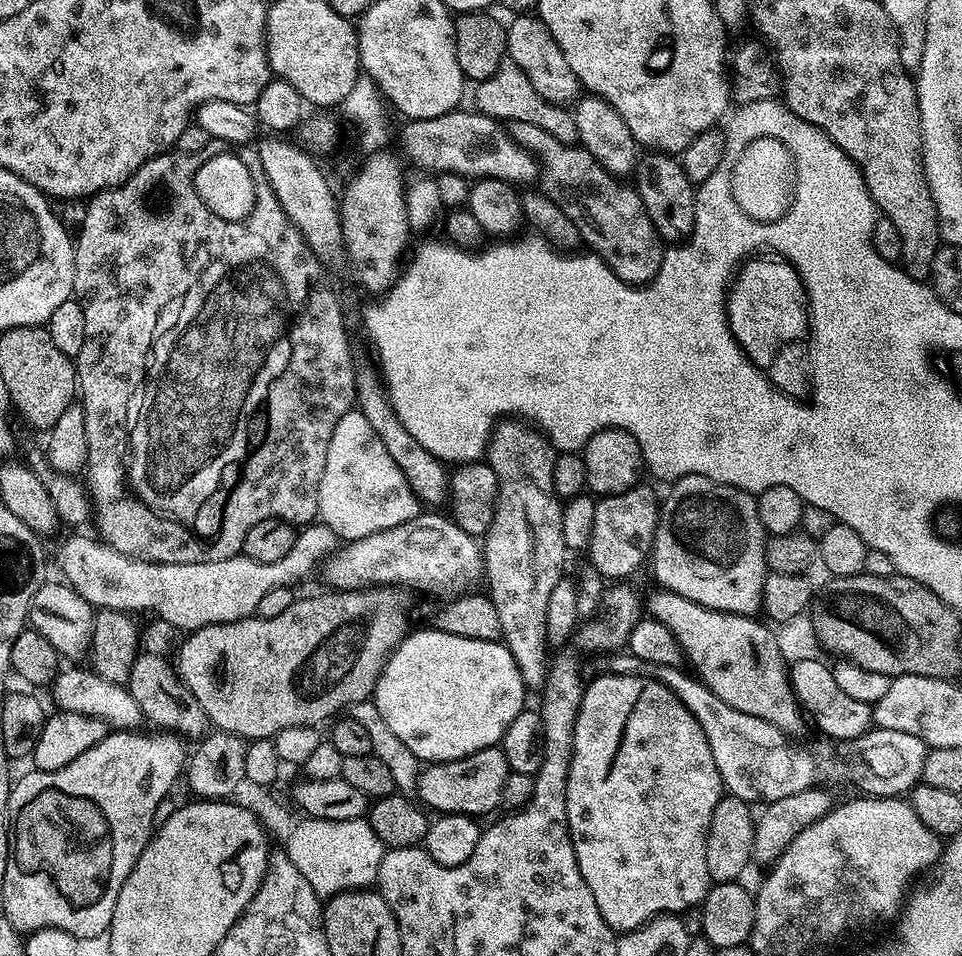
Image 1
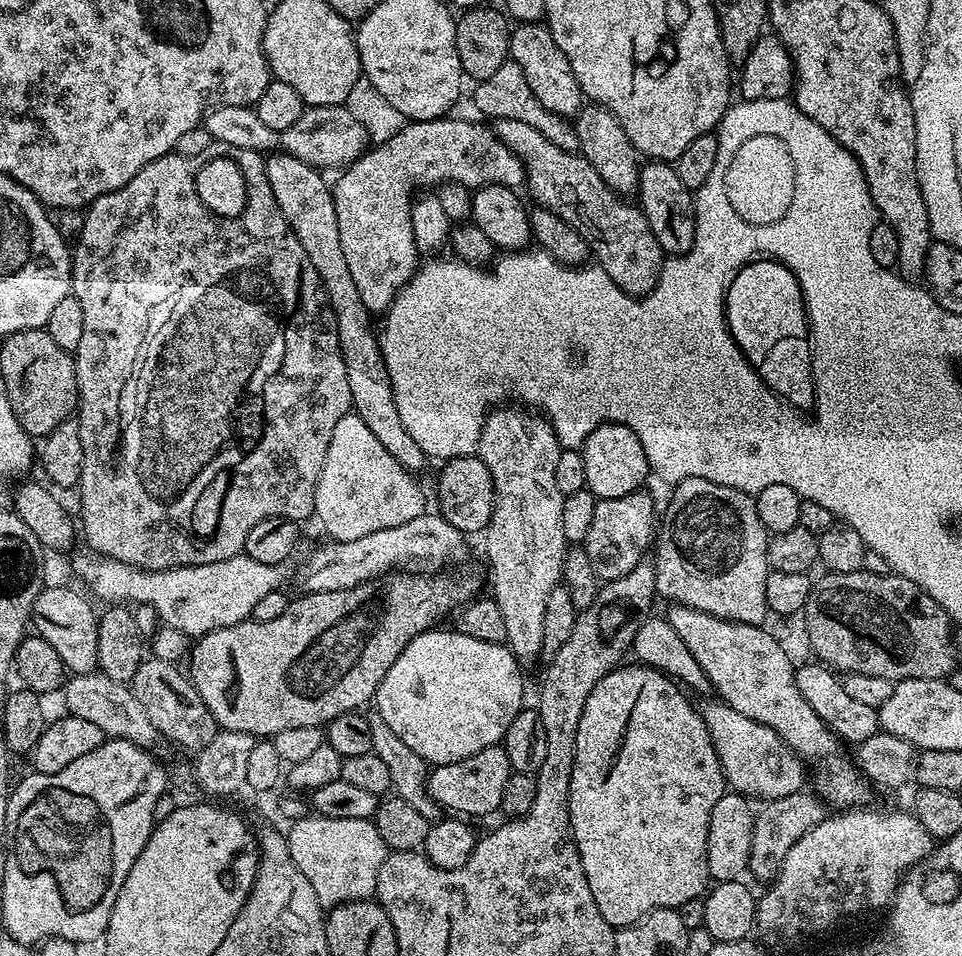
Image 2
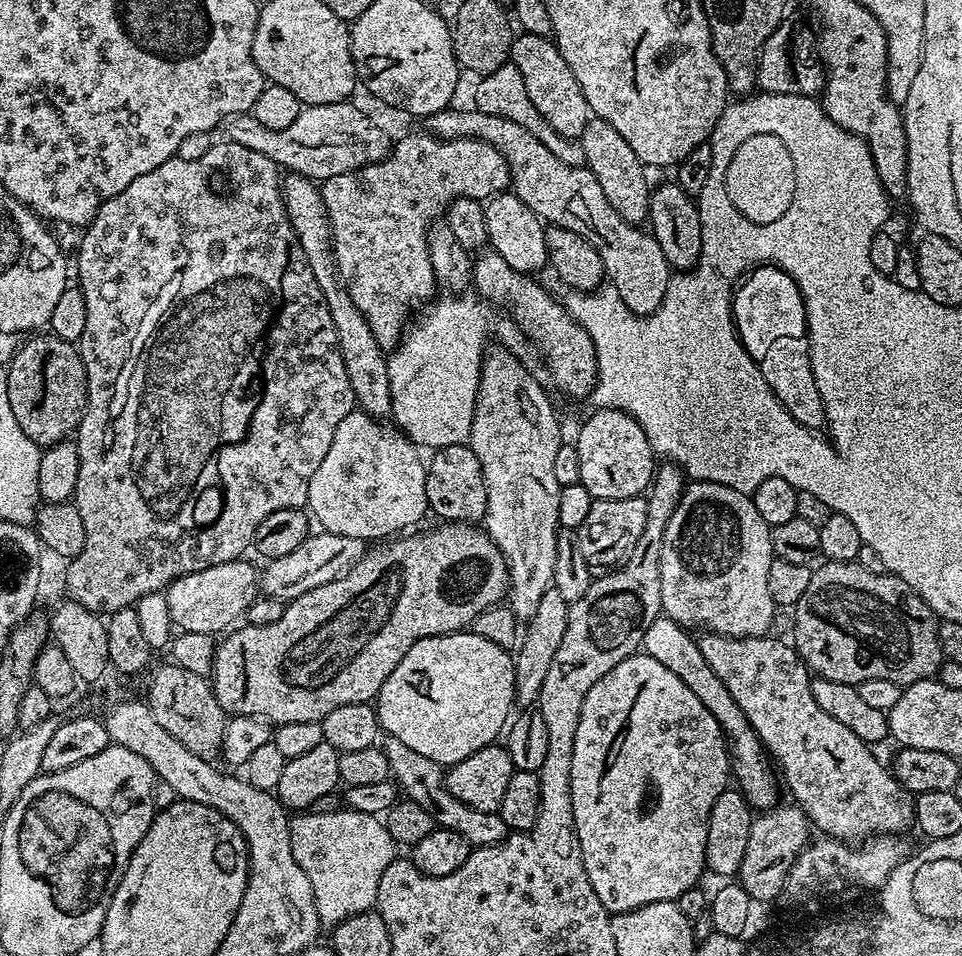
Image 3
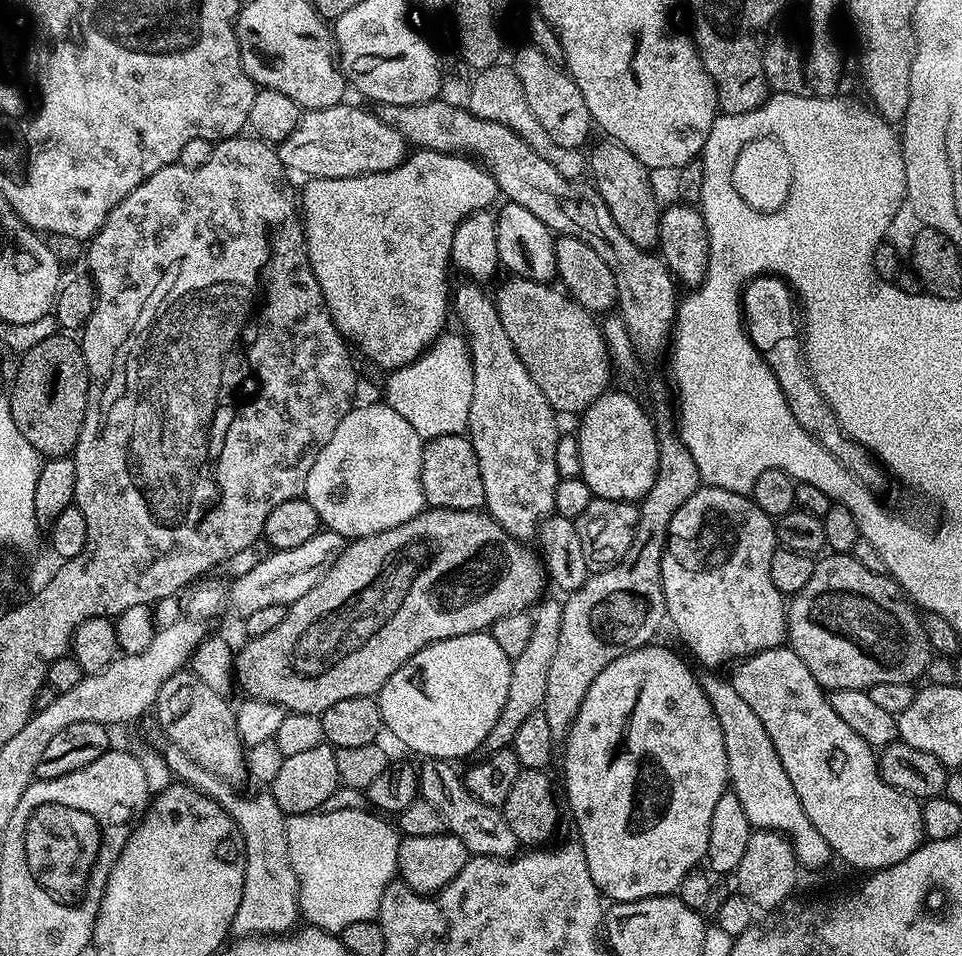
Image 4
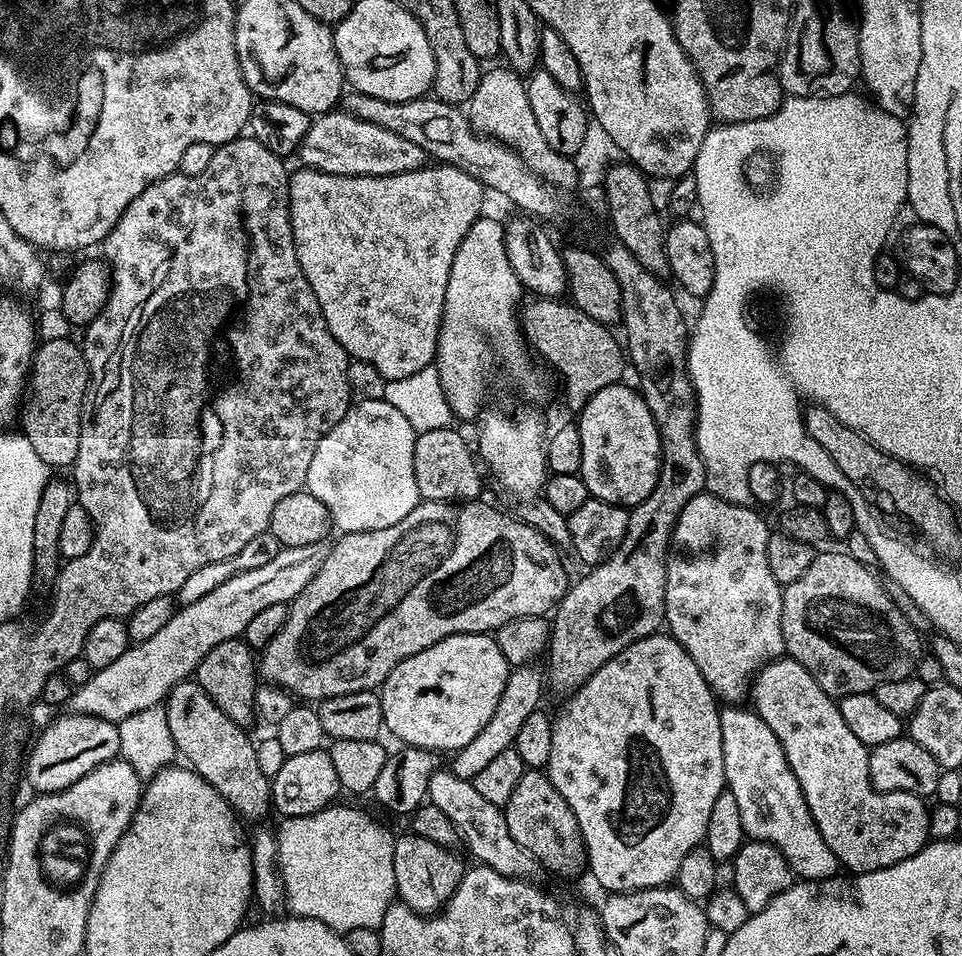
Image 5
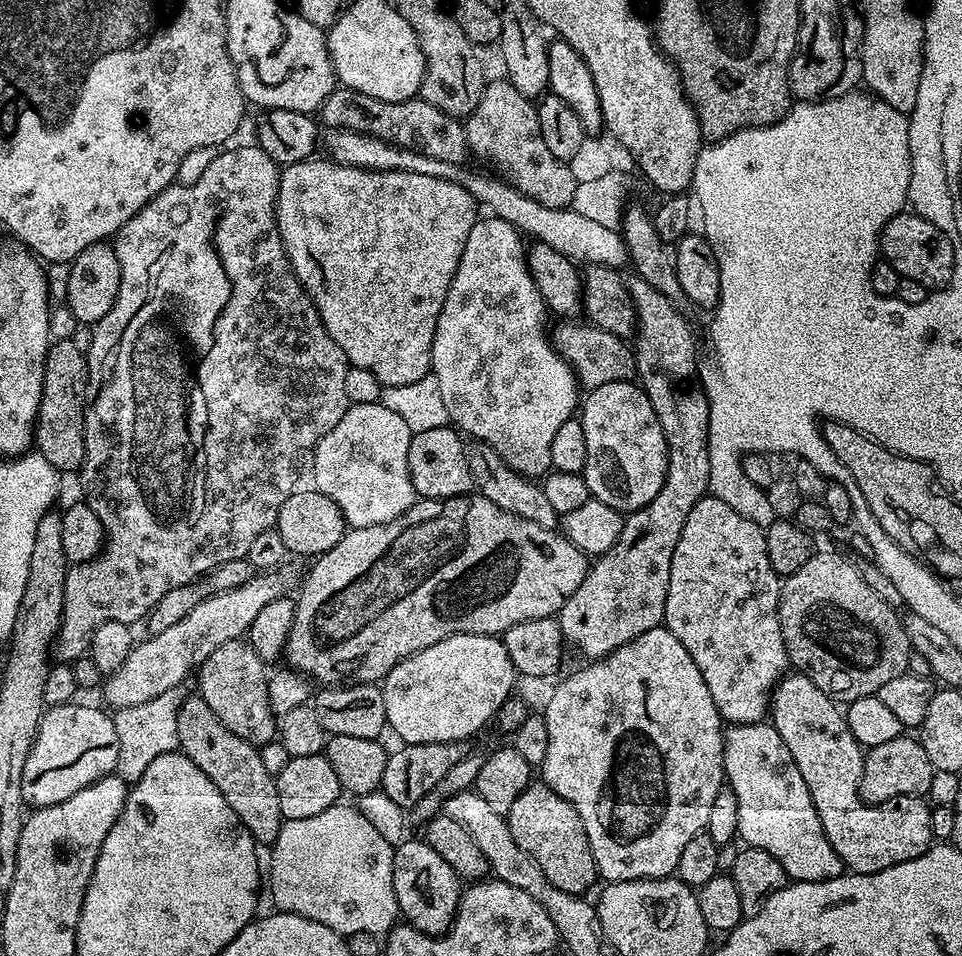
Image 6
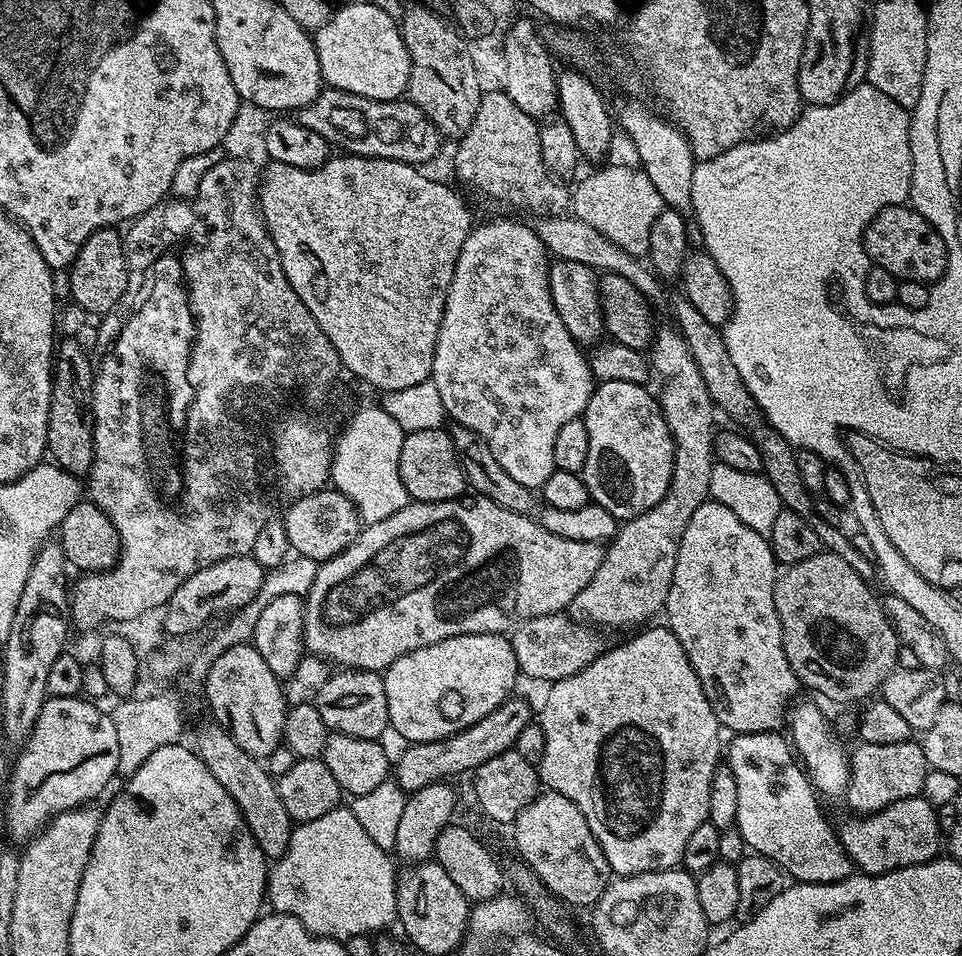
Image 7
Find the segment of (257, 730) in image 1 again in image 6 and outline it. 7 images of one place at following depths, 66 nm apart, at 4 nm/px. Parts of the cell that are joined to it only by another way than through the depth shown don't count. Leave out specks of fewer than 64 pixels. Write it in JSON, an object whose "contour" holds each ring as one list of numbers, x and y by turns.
{"contour":[[479,494,455,496,449,500,417,499,400,517,382,525,365,528,349,527,343,538,330,550,311,561,312,569,300,588,300,596,295,597,296,613,294,626,290,626,290,638,284,647,283,659,289,669,295,669,308,680,320,686,343,686,345,684,376,684,394,670,400,661,418,654,418,650,426,650,426,646,434,646,434,642,442,642,458,634,474,634,475,636,499,637,510,626,518,626,518,622,530,622,547,616,555,617,562,606,582,586,590,567,589,557,578,546,568,541,567,536,551,528,538,526,538,522,526,522,526,518,518,518,518,514,510,514,502,510,502,506,494,506,490,498]]}

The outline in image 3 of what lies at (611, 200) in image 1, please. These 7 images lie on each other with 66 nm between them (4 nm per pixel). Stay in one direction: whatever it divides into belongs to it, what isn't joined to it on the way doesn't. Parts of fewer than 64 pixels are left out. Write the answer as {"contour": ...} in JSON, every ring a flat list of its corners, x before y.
{"contour":[[456,107,443,108,438,114,427,117,427,131,441,140,457,140,459,136,471,136,474,140,481,140,497,148,512,175,511,191,515,192,518,198,522,198,522,202,526,202,530,210,534,210,536,217,544,221,545,225,557,224,566,230,574,230,574,234,582,234,582,238,586,238,586,242,590,242,590,246,598,250,598,258,602,258,604,275,610,281,611,288,618,290,618,298,622,298,624,305,635,316,650,316,658,311,666,298,670,275,666,254,662,254,662,246,658,246,651,231,626,222,626,218,622,218,622,214,618,214,618,210,610,206,602,186,598,186,598,178,594,178,592,171,587,166,571,168,566,166,566,162,558,162,558,158,550,154,550,150,546,150,546,146,542,146,542,142,538,142,538,138,534,138,534,134,530,134,526,126,518,126,518,122,510,118,475,110,467,112,464,108]]}

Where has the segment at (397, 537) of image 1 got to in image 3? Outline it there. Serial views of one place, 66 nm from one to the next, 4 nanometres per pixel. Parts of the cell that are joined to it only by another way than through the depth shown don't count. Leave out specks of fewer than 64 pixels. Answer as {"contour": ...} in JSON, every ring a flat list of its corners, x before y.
{"contour":[[317,531,298,546,298,550,290,550,277,560,269,560,263,566,258,576,258,588,263,595,272,596,285,602,306,594,306,590,314,590,314,586,322,586,326,582,338,579,349,568,359,562,366,551,365,541,358,538,342,537,338,534]]}

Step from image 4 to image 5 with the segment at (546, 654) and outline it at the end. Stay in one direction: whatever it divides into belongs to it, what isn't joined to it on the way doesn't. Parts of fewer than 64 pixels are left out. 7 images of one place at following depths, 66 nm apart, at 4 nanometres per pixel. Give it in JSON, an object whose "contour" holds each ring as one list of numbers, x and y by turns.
{"contour":[[532,664,517,665,509,671,506,686,503,687,502,696,494,708,494,714,490,716,490,721,486,722,486,726,478,732,473,741,468,742,451,757,450,771,456,777,472,781,495,755,515,745,520,727,541,705,539,702,542,698,542,686,546,684,542,678,544,679,543,671,539,671]]}

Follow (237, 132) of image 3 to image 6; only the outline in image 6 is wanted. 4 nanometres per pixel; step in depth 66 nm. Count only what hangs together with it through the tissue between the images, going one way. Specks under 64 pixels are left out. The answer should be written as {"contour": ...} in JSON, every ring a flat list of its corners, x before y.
{"contour":[[331,129,326,135,329,157,337,164,353,165,356,168,374,169,378,172,408,172,436,177,454,185,460,185,479,207,488,208,495,219,510,222,523,235,532,236,537,243,550,246,568,260,576,264,602,264,607,268,623,269,629,263,628,248,617,229,603,226,581,216,571,208,552,208,542,206,530,196,523,195,507,181,488,178,468,169,467,165,445,162,430,158,421,152,395,147,373,136,360,135,344,129]]}

